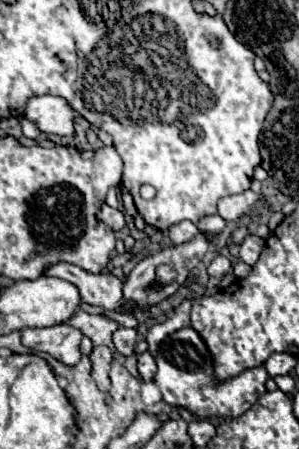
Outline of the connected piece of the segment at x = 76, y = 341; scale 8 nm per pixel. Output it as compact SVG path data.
M54 324L48 328L28 328L22 332L22 344L34 352L46 352L56 360L74 366L80 354L82 332L70 324Z

